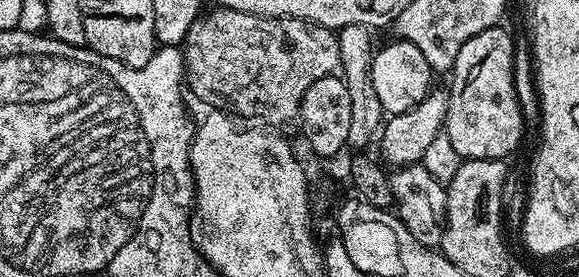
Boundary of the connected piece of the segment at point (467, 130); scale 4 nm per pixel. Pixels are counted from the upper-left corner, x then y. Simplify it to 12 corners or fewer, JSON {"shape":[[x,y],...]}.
{"shape":[[469,37],[449,72],[445,134],[460,160],[523,139],[515,43]]}

